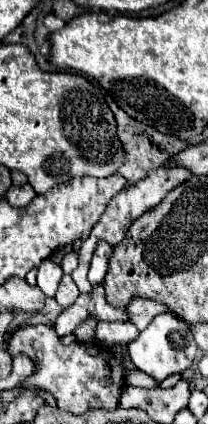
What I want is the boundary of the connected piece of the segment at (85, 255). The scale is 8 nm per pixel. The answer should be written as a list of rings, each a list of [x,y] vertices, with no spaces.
[[[157,168],[157,170],[149,172],[143,180],[139,180],[139,182],[127,186],[125,190],[121,190],[121,194],[117,194],[117,198],[113,198],[113,202],[109,202],[109,208],[101,216],[101,222],[97,222],[97,226],[91,230],[91,236],[81,244],[79,266],[71,274],[81,292],[89,294],[89,290],[91,290],[91,284],[87,280],[87,270],[89,270],[89,262],[91,262],[91,256],[93,256],[93,250],[97,248],[97,244],[99,242],[109,242],[111,246],[117,246],[125,238],[125,232],[127,232],[127,228],[131,226],[133,220],[137,220],[141,214],[145,214],[147,210],[157,206],[173,188],[183,184],[187,178],[189,178],[189,170],[185,170],[185,168],[169,168],[169,170],[167,168]]]

